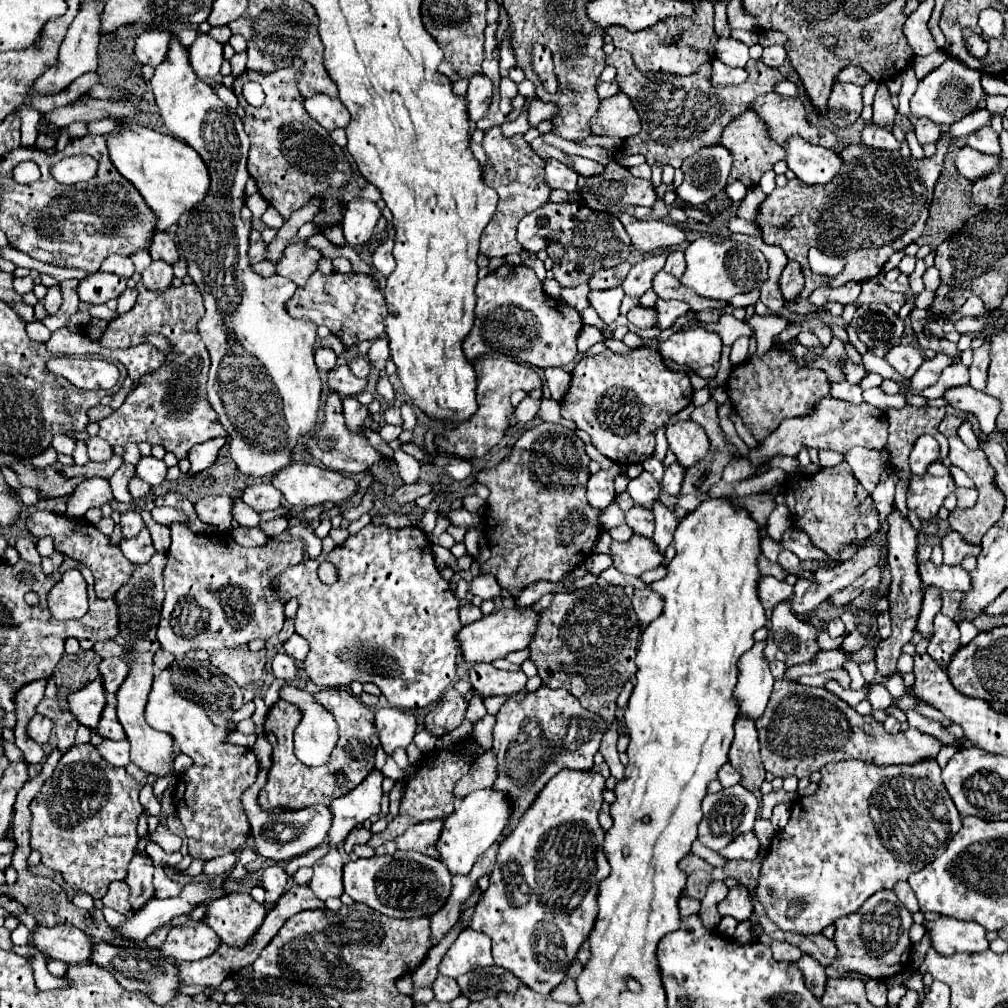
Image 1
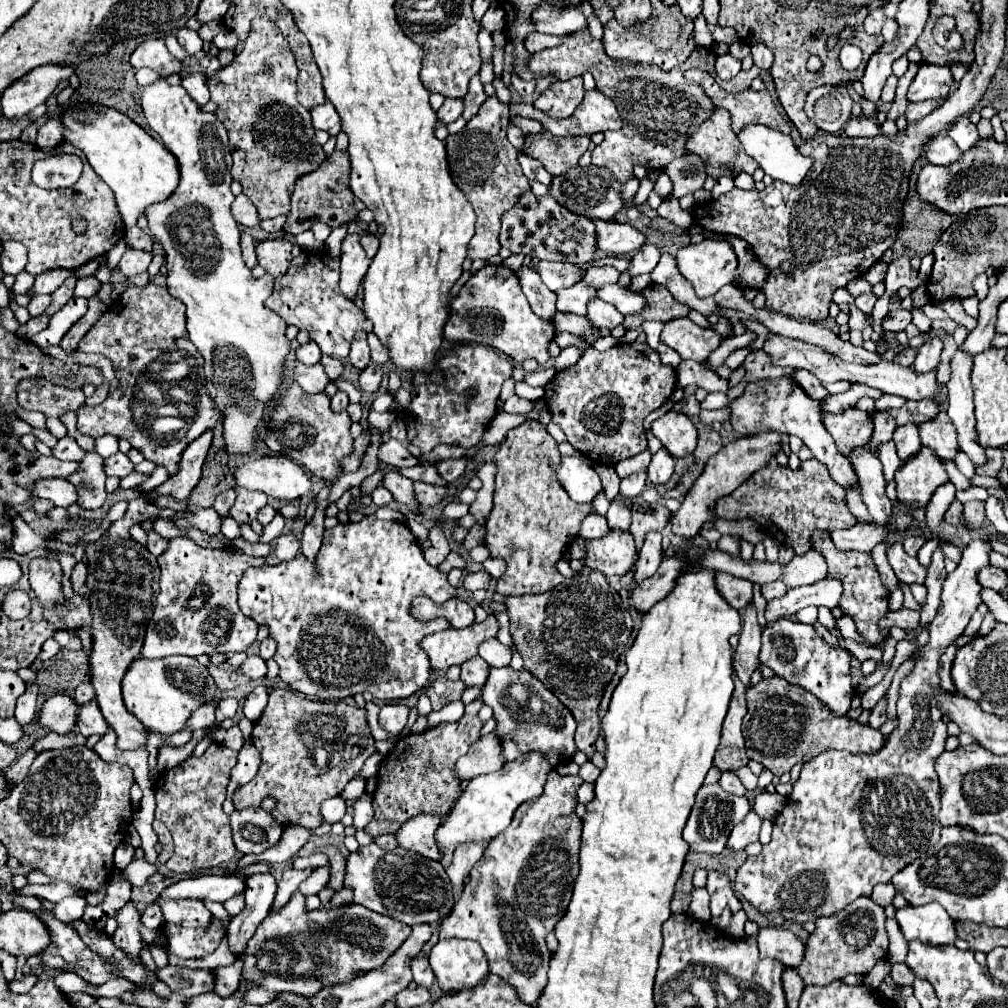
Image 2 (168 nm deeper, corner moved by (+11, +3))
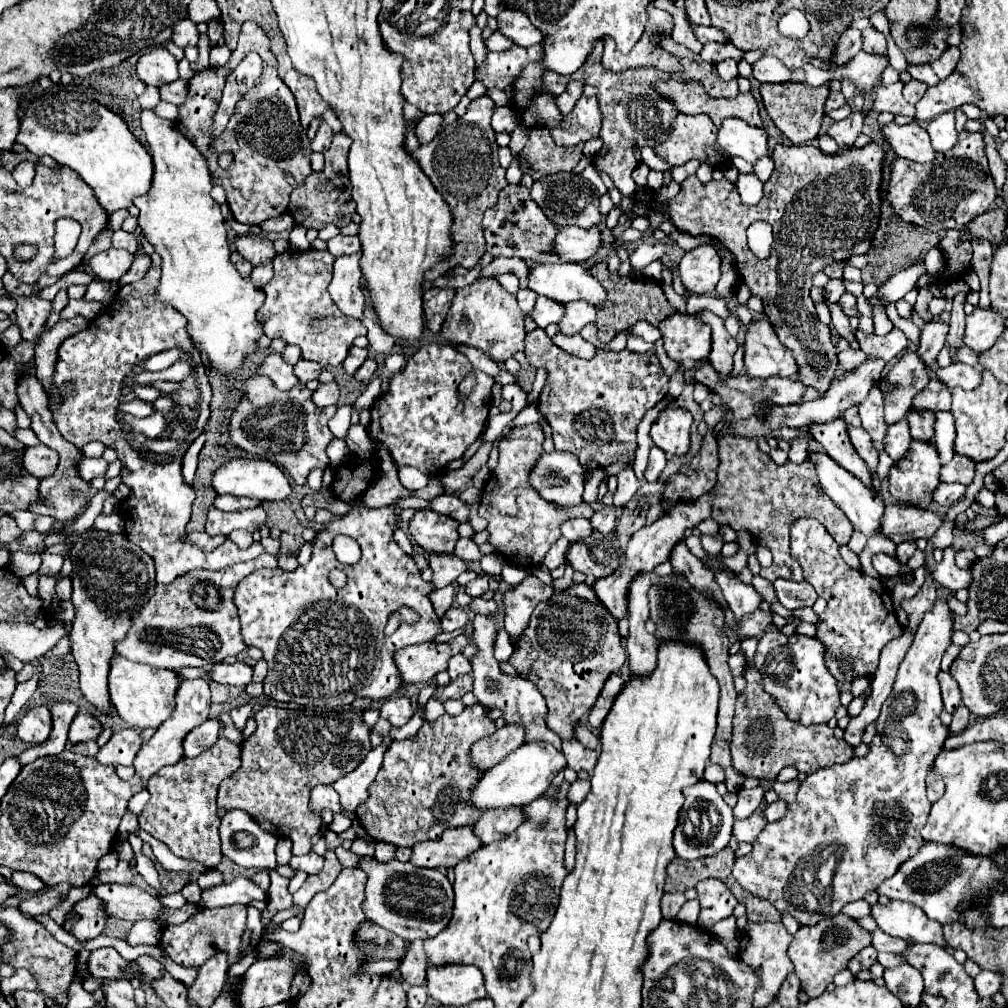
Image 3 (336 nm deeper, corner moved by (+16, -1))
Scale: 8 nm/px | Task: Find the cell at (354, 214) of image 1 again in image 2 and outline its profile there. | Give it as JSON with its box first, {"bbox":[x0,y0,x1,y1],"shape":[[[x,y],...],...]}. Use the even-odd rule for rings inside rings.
{"bbox":[339,234,369,300],"shape":[[[347,234],[347,238],[343,240],[343,248],[341,248],[341,280],[339,280],[339,288],[341,294],[349,300],[355,300],[357,290],[363,282],[365,270],[369,268],[369,258],[365,256],[365,250],[361,250],[359,242],[357,242],[357,234]]]}

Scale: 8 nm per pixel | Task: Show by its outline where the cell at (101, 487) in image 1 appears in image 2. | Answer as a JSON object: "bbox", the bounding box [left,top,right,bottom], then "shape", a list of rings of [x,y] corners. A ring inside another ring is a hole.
{"bbox":[31,478,77,508],"shape":[[[61,478],[37,480],[31,488],[31,496],[51,500],[55,506],[63,506],[63,508],[77,502],[77,490],[73,490],[73,486],[69,486],[69,482],[65,482]]]}

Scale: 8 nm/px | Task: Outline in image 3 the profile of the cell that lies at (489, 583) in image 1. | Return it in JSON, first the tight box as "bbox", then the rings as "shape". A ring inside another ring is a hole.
{"bbox":[464,578,488,598],"shape":[[[474,578],[474,580],[468,582],[464,588],[466,588],[466,594],[470,594],[472,598],[482,596],[482,594],[488,590],[488,580],[486,580],[486,578]]]}

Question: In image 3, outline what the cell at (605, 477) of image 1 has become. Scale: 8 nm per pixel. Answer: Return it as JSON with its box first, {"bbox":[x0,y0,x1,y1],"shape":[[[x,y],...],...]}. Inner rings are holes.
{"bbox":[530,452,584,506],"shape":[[[542,452],[530,474],[530,484],[548,502],[576,506],[582,502],[584,466],[570,452]]]}

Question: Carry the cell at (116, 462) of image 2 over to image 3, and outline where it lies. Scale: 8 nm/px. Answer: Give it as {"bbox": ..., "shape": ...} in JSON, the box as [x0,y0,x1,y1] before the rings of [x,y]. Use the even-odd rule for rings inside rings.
{"bbox":[78,456,108,480],"shape":[[[82,456],[82,460],[78,462],[78,470],[80,470],[80,476],[84,480],[94,480],[98,476],[106,476],[108,462],[104,458],[86,458],[86,456]]]}

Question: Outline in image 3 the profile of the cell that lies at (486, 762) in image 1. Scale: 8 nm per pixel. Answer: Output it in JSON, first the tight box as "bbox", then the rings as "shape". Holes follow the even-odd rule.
{"bbox":[470,726,524,772],"shape":[[[502,726],[492,736],[486,736],[472,744],[470,758],[472,766],[478,772],[484,772],[498,762],[502,762],[510,752],[514,752],[518,746],[524,744],[524,728],[522,726]]]}

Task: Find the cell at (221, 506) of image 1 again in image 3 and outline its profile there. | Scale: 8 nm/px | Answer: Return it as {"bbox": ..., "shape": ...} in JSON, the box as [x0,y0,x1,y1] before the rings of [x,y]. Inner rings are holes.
{"bbox":[214,496,260,510],"shape":[[[216,496],[214,506],[218,510],[240,510],[240,508],[254,508],[260,502],[250,500],[250,498],[236,498],[236,496]]]}

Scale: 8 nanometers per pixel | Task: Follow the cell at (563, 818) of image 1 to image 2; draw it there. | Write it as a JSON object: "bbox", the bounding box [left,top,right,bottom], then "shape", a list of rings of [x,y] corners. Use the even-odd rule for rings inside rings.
{"bbox":[439,770,583,1004],"shape":[[[555,770],[553,774],[549,774],[549,782],[545,784],[545,792],[541,798],[535,798],[533,802],[527,802],[525,806],[519,806],[517,808],[517,814],[513,816],[513,822],[505,828],[505,834],[499,834],[497,838],[491,840],[489,848],[485,850],[483,858],[471,868],[469,872],[469,882],[465,884],[457,904],[453,906],[449,918],[445,918],[441,922],[441,930],[439,930],[439,940],[447,940],[447,938],[467,938],[467,940],[475,940],[481,944],[487,960],[489,960],[489,968],[491,968],[491,974],[497,974],[499,978],[503,978],[507,984],[511,984],[515,990],[517,990],[517,996],[521,1002],[525,1004],[535,1004],[541,990],[545,988],[545,982],[547,982],[547,968],[549,968],[549,958],[551,958],[551,952],[547,950],[545,946],[545,934],[553,930],[553,926],[559,922],[559,918],[563,918],[567,906],[569,906],[569,898],[571,898],[571,892],[573,892],[573,882],[577,878],[577,870],[579,870],[579,846],[581,846],[581,826],[583,822],[577,818],[575,814],[575,806],[577,806],[577,788],[583,784],[583,778],[581,776],[559,776]]]}

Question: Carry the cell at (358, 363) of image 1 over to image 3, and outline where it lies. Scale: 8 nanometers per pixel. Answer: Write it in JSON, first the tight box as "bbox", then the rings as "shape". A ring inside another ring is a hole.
{"bbox":[294,360,322,382],"shape":[[[300,360],[296,366],[294,366],[294,372],[296,376],[300,378],[300,382],[310,382],[310,380],[318,380],[320,372],[322,372],[322,366],[318,362],[310,362],[310,360]]]}

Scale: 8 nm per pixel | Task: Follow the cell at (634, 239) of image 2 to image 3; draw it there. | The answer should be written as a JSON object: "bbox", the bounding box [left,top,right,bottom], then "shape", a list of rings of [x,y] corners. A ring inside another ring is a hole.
{"bbox":[554,226,602,262],"shape":[[[566,226],[556,236],[554,252],[562,258],[562,262],[584,262],[594,256],[602,246],[602,234],[598,226],[580,228]]]}

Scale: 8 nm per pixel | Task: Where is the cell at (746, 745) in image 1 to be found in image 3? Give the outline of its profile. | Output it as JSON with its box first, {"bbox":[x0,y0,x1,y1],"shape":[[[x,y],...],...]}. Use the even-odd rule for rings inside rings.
{"bbox":[648,574,744,792],"shape":[[[652,574],[652,588],[648,592],[650,598],[650,618],[658,624],[658,638],[660,640],[684,640],[684,642],[696,642],[704,648],[708,666],[712,670],[712,674],[718,678],[720,682],[720,710],[718,710],[718,730],[712,742],[712,754],[710,754],[710,762],[718,764],[725,774],[725,785],[728,792],[738,792],[742,788],[744,776],[732,766],[730,760],[730,736],[732,736],[732,718],[734,718],[734,706],[736,706],[736,698],[738,692],[734,688],[734,680],[730,674],[730,666],[728,666],[728,658],[730,658],[730,642],[728,636],[724,632],[724,612],[722,608],[712,602],[710,598],[706,598],[704,594],[696,592],[686,580],[674,578],[674,576],[656,576]]]}

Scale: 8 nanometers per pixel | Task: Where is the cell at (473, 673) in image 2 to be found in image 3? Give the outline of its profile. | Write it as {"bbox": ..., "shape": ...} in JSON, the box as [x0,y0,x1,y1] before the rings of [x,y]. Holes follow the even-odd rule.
{"bbox":[448,654,472,680],"shape":[[[456,654],[454,658],[450,658],[450,662],[448,662],[448,674],[450,674],[452,680],[462,676],[462,674],[468,674],[468,672],[472,672],[472,664],[470,664],[470,660],[466,656]]]}

